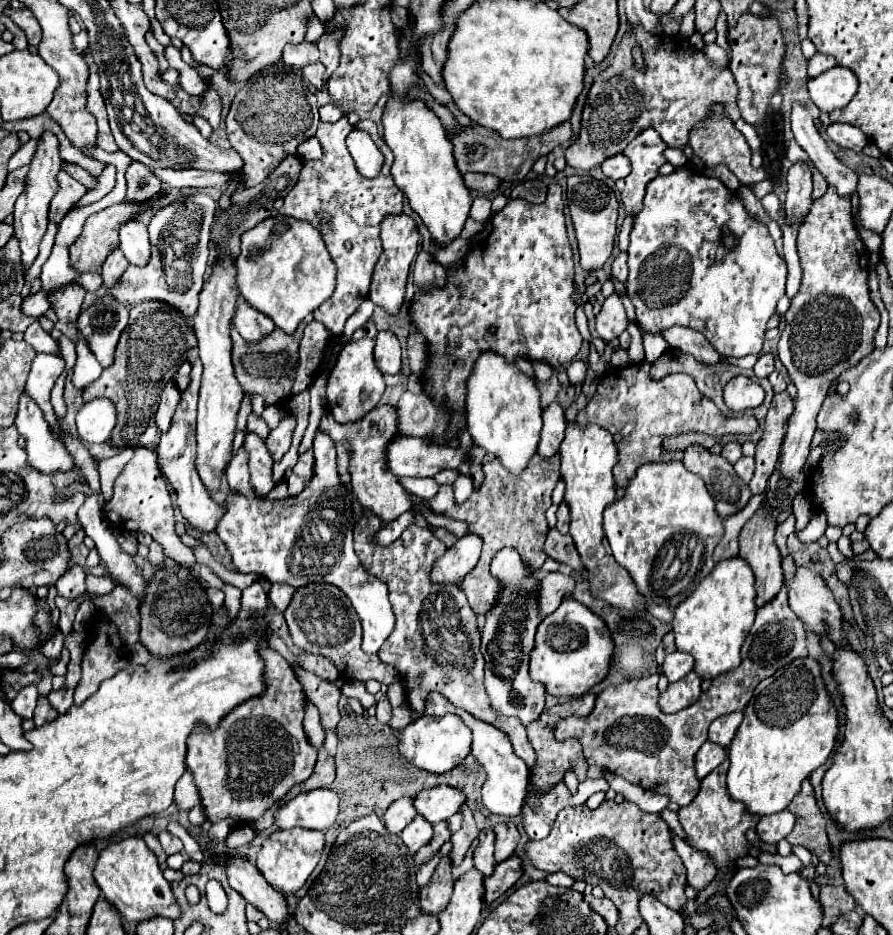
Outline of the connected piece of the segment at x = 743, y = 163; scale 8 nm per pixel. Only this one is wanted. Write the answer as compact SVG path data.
M710 113L702 123L696 123L690 131L690 147L694 149L694 155L698 155L706 167L718 167L718 165L726 165L742 185L748 183L756 183L766 179L766 171L764 169L754 169L750 165L750 147L744 139L744 135L734 127L734 123L730 123L730 117L722 115L722 113Z

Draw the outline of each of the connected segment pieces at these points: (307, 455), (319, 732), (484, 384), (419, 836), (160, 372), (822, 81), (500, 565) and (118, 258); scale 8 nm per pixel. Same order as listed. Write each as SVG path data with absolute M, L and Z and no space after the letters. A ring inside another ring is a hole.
M310 447L308 451L304 451L298 457L298 463L294 465L292 475L288 477L288 493L298 495L302 489L306 489L312 475L314 475L314 453L312 453L312 447Z
M308 701L306 703L306 715L304 715L304 731L306 731L306 737L310 741L310 745L314 747L314 751L320 751L324 747L324 737L326 737L326 731L320 723L320 713L318 709Z
M480 355L474 375L468 379L468 433L474 443L488 455L500 459L500 463L512 473L520 475L532 455L538 449L542 431L542 407L540 391L534 379L526 377L516 365L506 365L498 355Z
M420 815L402 831L402 841L406 843L406 847L412 851L412 853L416 853L420 847L424 847L424 845L428 845L430 841L432 841L432 835L434 835L434 831L432 831L432 823L430 821L426 821L426 819L422 819Z
M142 301L130 309L130 319L120 335L114 363L82 391L84 399L106 397L114 401L118 409L118 423L114 427L112 443L116 447L148 447L160 441L160 429L154 421L160 393L178 373L192 347L196 347L194 331L172 305L162 301Z
M840 65L808 81L808 91L812 101L820 111L826 113L842 109L846 103L850 103L852 97L856 95L856 89L858 89L858 79L854 71Z
M502 549L498 555L492 559L492 577L500 581L500 593L492 609L484 615L484 627L482 627L482 655L486 659L486 693L490 697L492 711L496 715L506 715L506 717L518 717L524 725L530 721L538 719L538 715L544 711L544 699L546 699L546 689L542 683L532 681L530 677L530 651L534 649L534 635L538 625L542 623L542 613L540 613L540 599L538 599L538 581L536 571L528 569L528 565L522 561L518 551L514 549Z
M120 249L110 251L110 255L106 257L104 265L102 265L102 279L106 287L114 287L114 283L120 279L122 271L128 267L128 259L122 255Z

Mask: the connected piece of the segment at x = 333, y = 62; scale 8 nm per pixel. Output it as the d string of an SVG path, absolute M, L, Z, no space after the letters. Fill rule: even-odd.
M336 27L334 31L326 31L320 41L318 41L318 49L320 49L320 61L326 65L326 79L332 75L332 71L338 67L340 61L340 47L338 43L342 41L344 31L342 27Z

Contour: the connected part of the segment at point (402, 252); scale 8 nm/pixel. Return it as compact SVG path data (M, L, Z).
M406 213L400 215L386 215L380 223L380 239L384 245L384 251L376 263L374 275L372 275L372 285L370 285L370 293L368 299L374 301L378 307L382 307L386 313L396 315L404 303L404 285L406 285L406 277L408 277L408 269L410 263L414 261L418 247L422 243L416 221L412 217L408 217Z

